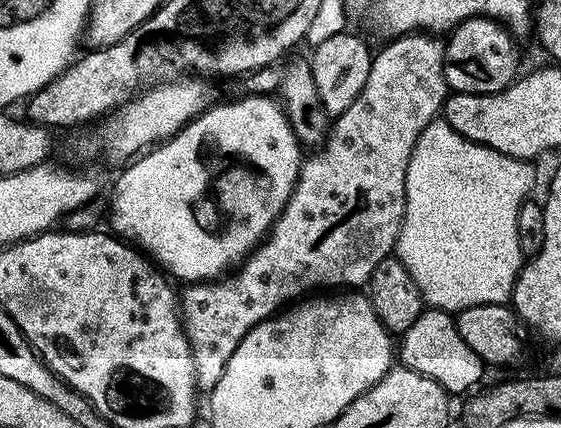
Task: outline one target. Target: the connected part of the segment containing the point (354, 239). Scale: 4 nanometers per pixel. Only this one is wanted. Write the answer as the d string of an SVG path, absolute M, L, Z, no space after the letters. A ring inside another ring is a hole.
M410 32L407 36L398 36L388 41L389 45L380 53L374 55L371 62L371 70L367 74L367 86L359 90L359 98L343 110L341 116L332 121L329 135L325 137L325 143L320 145L319 150L312 153L313 156L304 161L301 165L301 173L297 175L297 185L293 188L293 193L285 203L285 208L281 211L281 217L278 218L273 227L269 229L269 235L241 261L236 270L222 275L220 278L214 278L208 282L193 282L188 285L189 288L179 296L179 311L183 317L185 325L185 336L189 339L189 348L193 351L193 365L195 366L195 378L197 387L202 393L208 394L213 391L213 387L223 378L223 370L227 370L227 362L231 362L231 354L247 338L256 324L262 324L282 311L288 300L296 301L304 297L312 288L321 288L317 290L357 290L360 286L368 285L375 266L383 262L383 258L394 255L397 239L401 237L401 227L405 221L405 207L407 206L407 166L411 162L411 154L415 150L415 142L419 142L419 134L427 130L431 121L438 119L442 111L445 97L447 95L447 85L445 75L443 74L443 62L445 61L445 40L440 35L427 32Z

